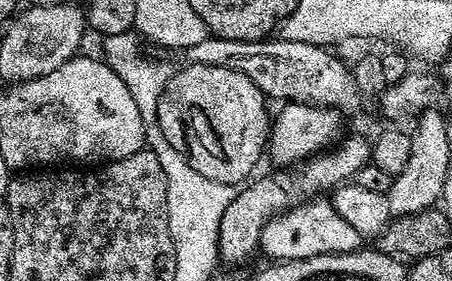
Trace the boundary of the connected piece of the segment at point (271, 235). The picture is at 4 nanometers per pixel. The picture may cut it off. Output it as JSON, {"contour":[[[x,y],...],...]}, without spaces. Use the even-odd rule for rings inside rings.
{"contour":[[[327,200],[327,202],[319,203],[315,210],[311,210],[305,215],[298,216],[295,212],[286,211],[281,215],[268,219],[265,228],[262,229],[262,236],[260,238],[260,251],[262,250],[271,258],[272,261],[299,261],[307,258],[318,258],[323,254],[342,254],[349,251],[362,249],[365,238],[352,225],[336,211],[334,203]]]}

